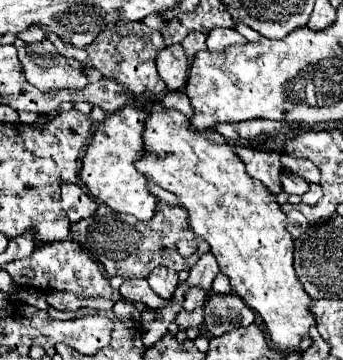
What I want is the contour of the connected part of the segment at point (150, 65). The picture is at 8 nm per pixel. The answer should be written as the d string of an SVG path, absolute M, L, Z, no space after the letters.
M115 22L113 26L105 26L101 34L85 48L93 66L103 74L103 78L117 80L119 84L127 86L135 94L153 94L153 96L163 96L167 86L157 74L155 68L155 58L157 52L163 50L167 44L163 36L157 30L151 30L145 24L135 24L135 22Z

